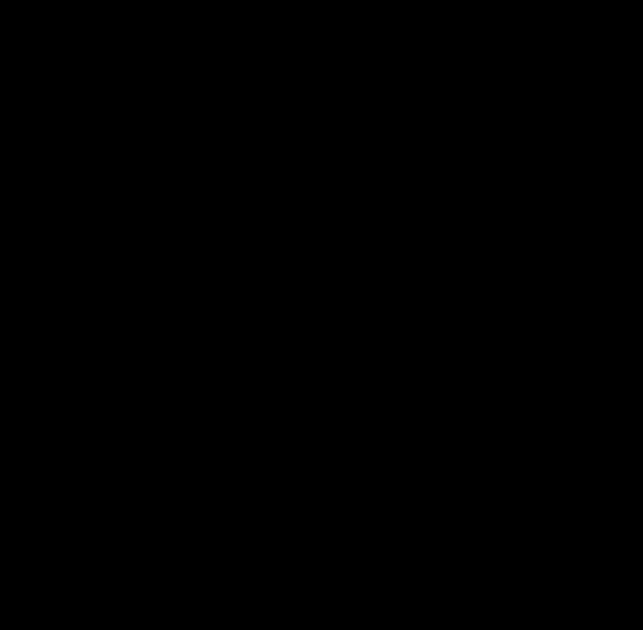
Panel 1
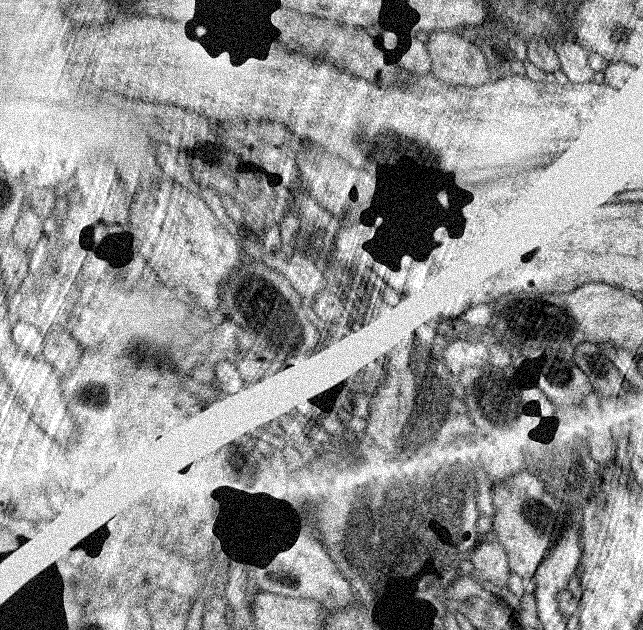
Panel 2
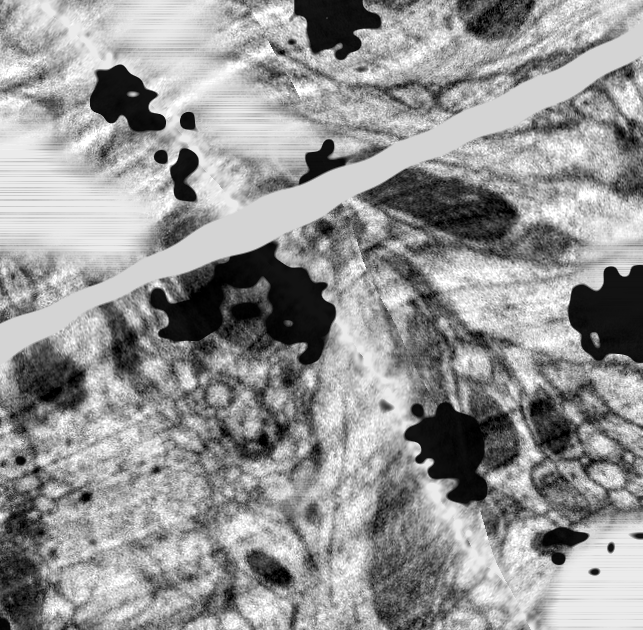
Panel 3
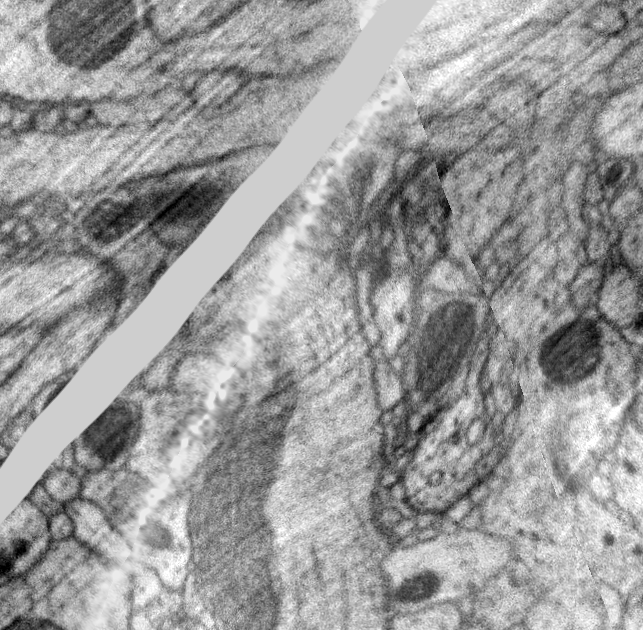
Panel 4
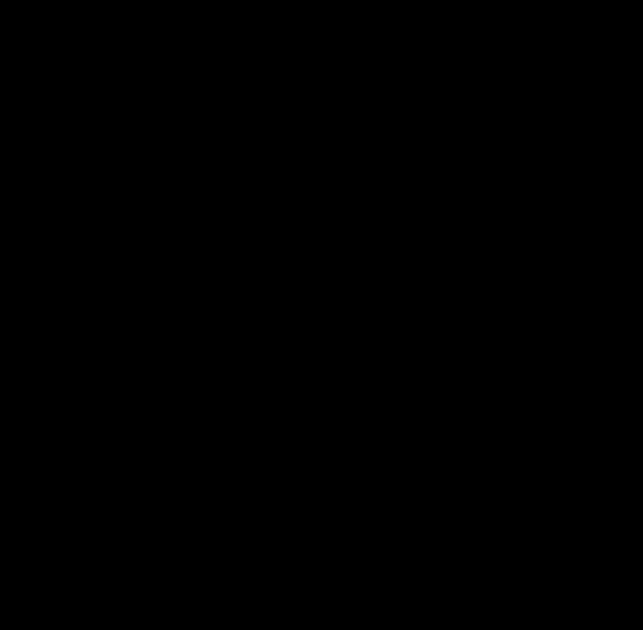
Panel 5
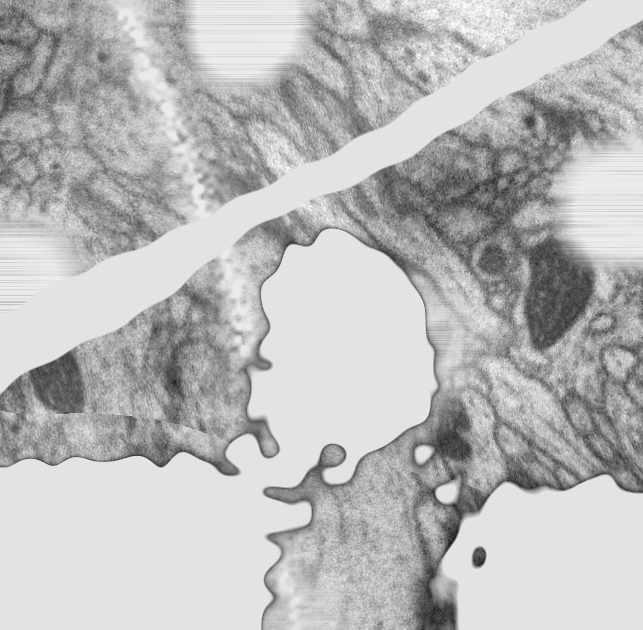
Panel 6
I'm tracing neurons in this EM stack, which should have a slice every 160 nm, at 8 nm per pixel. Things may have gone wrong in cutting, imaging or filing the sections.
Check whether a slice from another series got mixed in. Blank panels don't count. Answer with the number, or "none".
none

